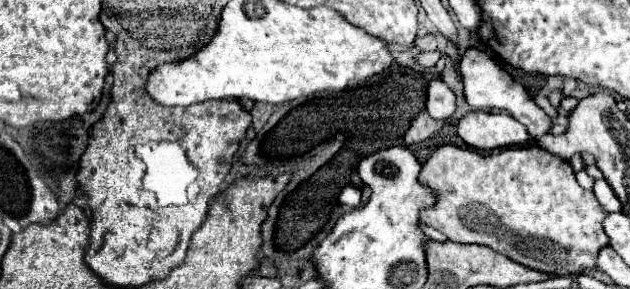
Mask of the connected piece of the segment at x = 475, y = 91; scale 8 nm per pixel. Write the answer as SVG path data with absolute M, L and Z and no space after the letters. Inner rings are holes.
M466 49L462 63L460 63L460 71L462 71L462 81L464 81L464 97L468 101L470 107L474 109L506 109L510 115L514 115L530 133L532 139L548 135L550 127L554 125L552 119L526 95L524 87L514 81L492 57L488 57L484 51L478 49Z

